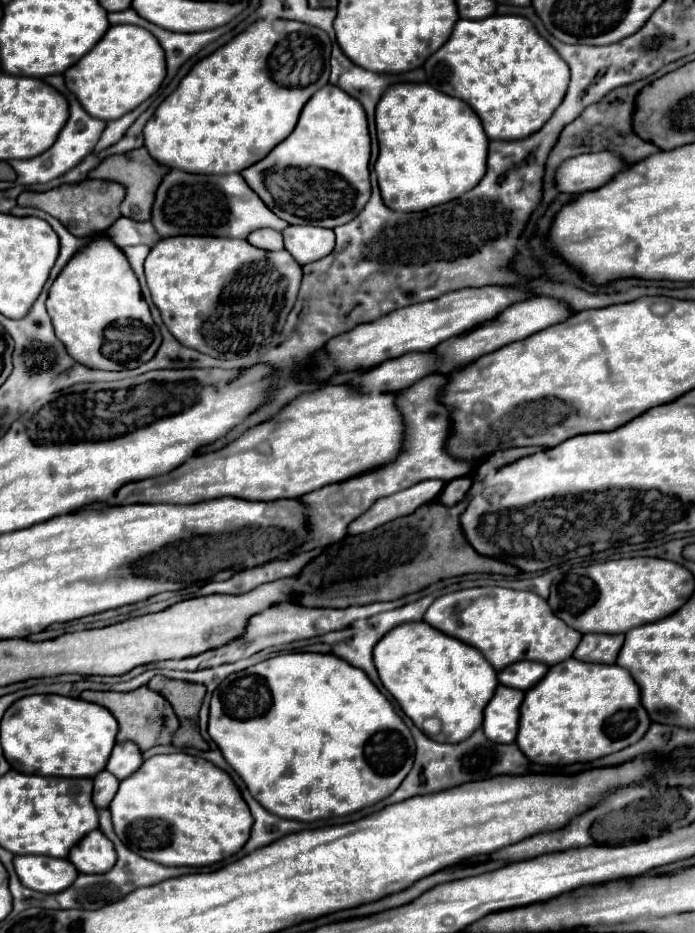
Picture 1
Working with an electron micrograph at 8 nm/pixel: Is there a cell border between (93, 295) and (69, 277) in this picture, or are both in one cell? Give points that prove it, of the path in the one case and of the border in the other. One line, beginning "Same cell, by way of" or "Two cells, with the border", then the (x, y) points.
Same cell, by way of (75, 279)

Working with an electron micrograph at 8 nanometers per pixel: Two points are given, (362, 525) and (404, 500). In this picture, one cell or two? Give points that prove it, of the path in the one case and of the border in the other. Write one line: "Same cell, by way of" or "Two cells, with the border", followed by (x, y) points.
Same cell, by way of (397, 513)

